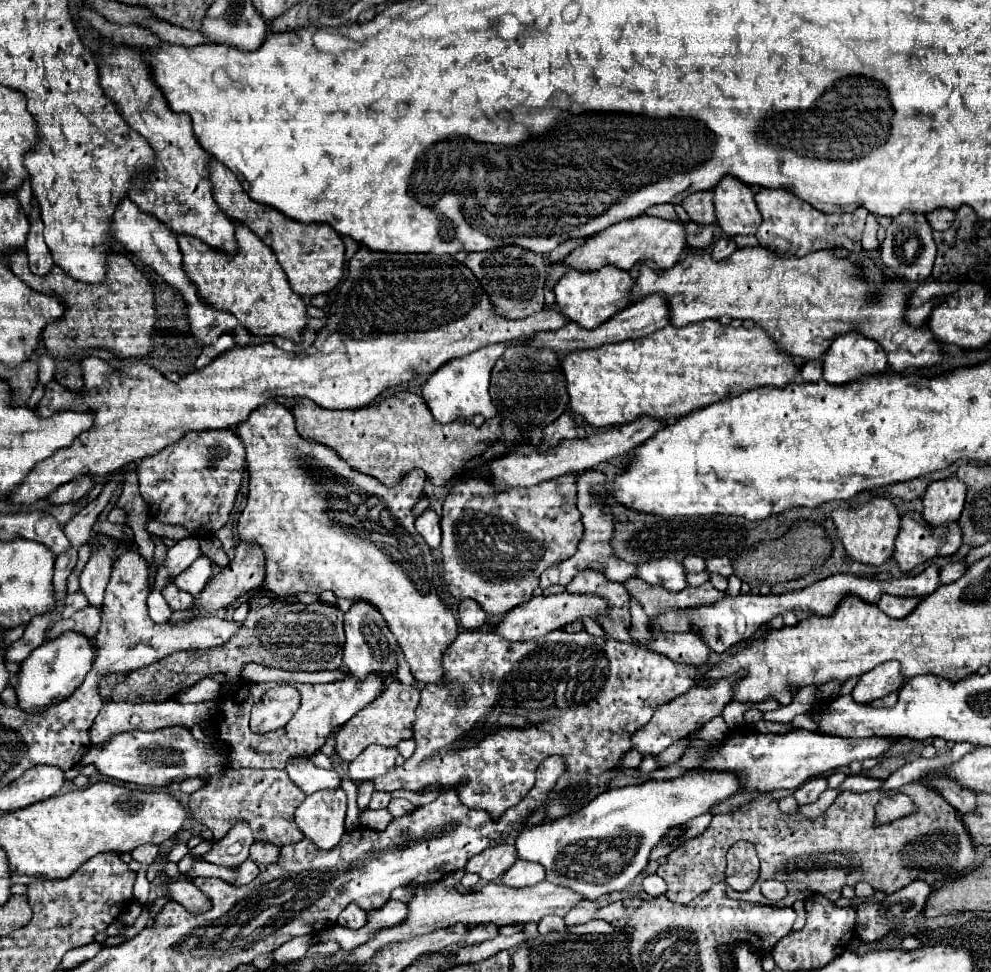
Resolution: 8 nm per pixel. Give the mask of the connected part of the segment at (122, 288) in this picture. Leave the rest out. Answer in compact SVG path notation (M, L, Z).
M15 250L11 256L11 270L19 276L31 290L55 296L65 304L65 316L59 322L53 322L43 332L45 348L51 352L51 358L57 360L55 380L71 392L83 390L83 372L81 360L87 350L109 350L115 358L143 358L155 350L153 330L157 328L159 314L155 310L155 292L149 280L133 266L127 256L111 254L107 260L107 280L103 284L85 284L67 276L61 268L53 266L47 276L35 276L29 270L27 254Z

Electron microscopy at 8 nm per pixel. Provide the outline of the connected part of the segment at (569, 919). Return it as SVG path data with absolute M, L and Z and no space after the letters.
M585 900L585 902L581 902L579 906L575 906L575 908L565 916L565 922L567 922L567 926L583 924L583 922L591 920L591 918L595 916L595 912L597 912L597 910L599 910L599 908L595 906L595 902Z

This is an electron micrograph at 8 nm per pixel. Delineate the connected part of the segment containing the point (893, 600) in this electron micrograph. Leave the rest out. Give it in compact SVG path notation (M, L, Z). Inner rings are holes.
M883 594L881 600L877 602L877 608L893 618L905 618L907 614L911 614L911 610L915 610L915 606L919 602L921 602L921 598L917 598L917 596L915 598L899 598L899 596Z

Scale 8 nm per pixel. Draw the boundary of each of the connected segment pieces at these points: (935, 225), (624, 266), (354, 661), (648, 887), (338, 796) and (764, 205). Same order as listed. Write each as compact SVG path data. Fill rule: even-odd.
M935 210L935 212L927 214L927 220L929 220L933 230L947 230L955 220L955 212L951 212L951 210Z
M639 216L633 220L617 222L617 224L609 226L607 230L593 234L579 248L575 248L567 258L553 264L553 268L547 276L547 286L553 288L557 284L557 278L561 274L567 274L565 270L593 272L607 264L621 268L621 270L631 270L635 264L649 260L655 266L659 266L661 270L667 270L671 266L675 266L675 262L681 258L681 254L687 246L683 230L685 230L683 222L671 222L671 220L661 220L661 218L653 218L653 216Z
M355 602L353 608L345 614L345 652L343 662L349 668L349 674L363 680L371 674L377 674L381 678L395 676L397 672L397 640L387 628L385 618L379 614L379 610L367 602Z
M657 874L653 876L645 876L643 878L643 890L649 894L649 896L659 896L659 894L665 894L665 880L659 878Z
M341 788L319 790L305 798L295 812L295 824L319 848L335 846L345 832L347 796Z
M763 188L759 194L755 194L755 200L763 216L763 222L755 232L755 236L763 248L769 248L779 254L789 254L789 256L805 256L809 252L823 250L823 248L847 248L849 252L861 252L859 242L861 242L865 220L869 216L869 212L863 208L857 208L855 212L845 214L845 230L843 230L841 214L823 214L811 208L801 198L795 198L787 190Z

